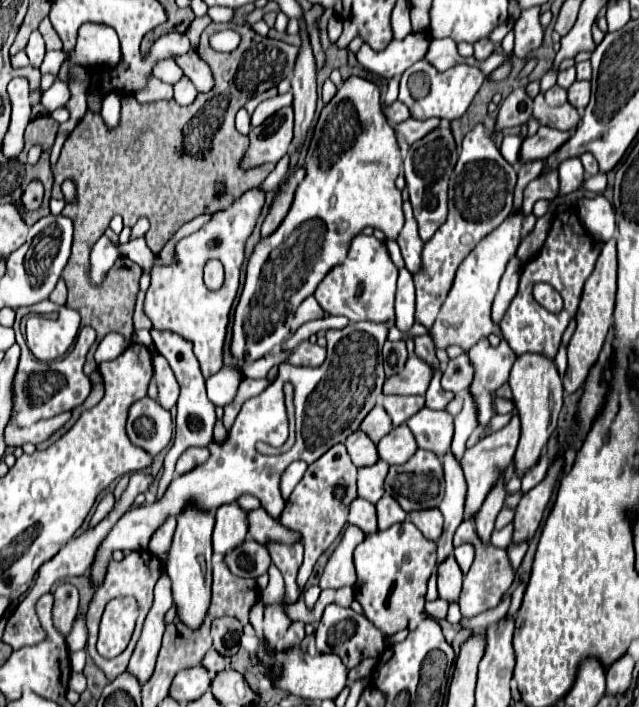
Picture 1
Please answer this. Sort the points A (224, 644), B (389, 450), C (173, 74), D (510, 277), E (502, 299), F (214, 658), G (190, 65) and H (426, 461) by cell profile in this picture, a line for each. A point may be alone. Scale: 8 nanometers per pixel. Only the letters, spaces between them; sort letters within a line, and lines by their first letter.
A
B
C
D E
F
G
H

